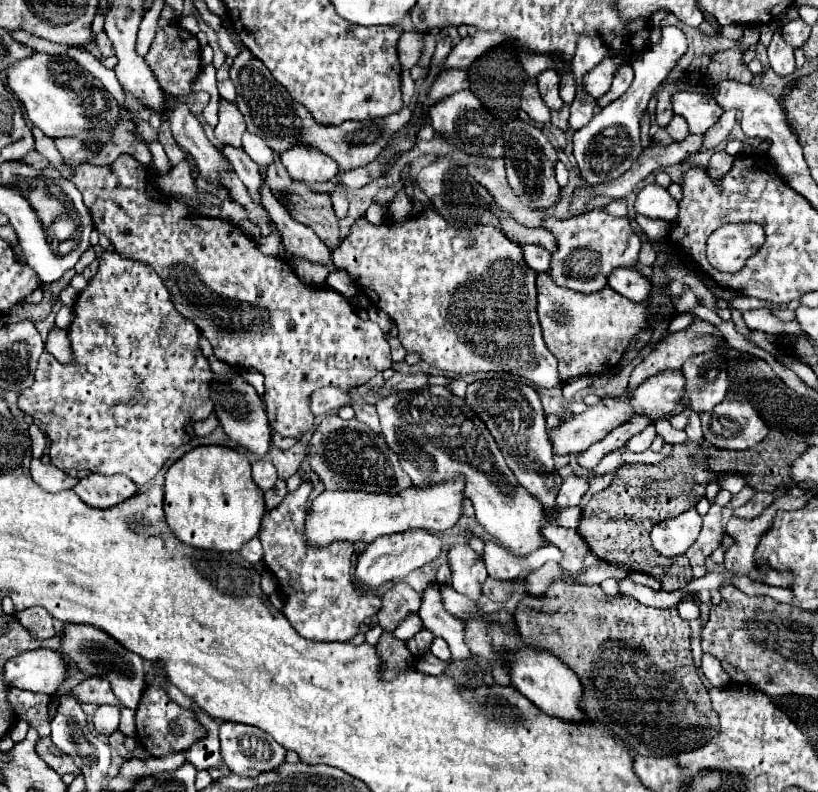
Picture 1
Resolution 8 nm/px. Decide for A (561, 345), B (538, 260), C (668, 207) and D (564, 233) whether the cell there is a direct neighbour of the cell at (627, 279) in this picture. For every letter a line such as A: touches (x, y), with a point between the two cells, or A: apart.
A: touches (626, 296)
B: apart
C: apart
D: touches (618, 268)

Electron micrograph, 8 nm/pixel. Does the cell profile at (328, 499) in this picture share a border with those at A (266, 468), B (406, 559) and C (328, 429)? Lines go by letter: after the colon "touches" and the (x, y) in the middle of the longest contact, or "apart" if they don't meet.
A: apart
B: touches (405, 530)
C: touches (369, 492)

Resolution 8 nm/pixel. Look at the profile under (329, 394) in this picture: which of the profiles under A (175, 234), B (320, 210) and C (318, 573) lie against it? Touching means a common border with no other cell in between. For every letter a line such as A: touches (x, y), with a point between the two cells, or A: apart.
A: touches (320, 388)
B: apart
C: apart

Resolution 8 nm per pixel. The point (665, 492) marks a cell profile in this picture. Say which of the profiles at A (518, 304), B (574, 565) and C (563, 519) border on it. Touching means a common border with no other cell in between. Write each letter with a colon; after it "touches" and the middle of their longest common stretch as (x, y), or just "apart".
A: apart
B: touches (583, 539)
C: touches (580, 518)

